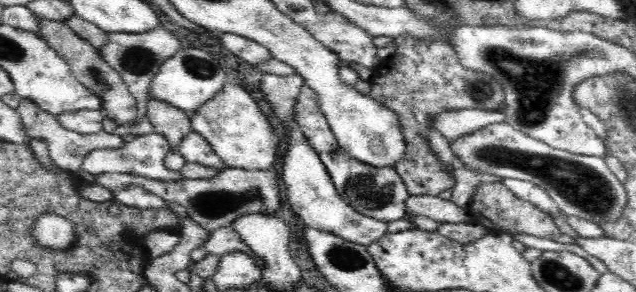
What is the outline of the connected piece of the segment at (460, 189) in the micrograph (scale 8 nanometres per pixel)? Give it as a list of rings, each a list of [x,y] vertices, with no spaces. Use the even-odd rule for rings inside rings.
[[[456,153],[453,154],[451,164],[454,167],[455,178],[457,179],[455,186],[452,188],[451,200],[460,208],[468,208],[469,202],[474,198],[475,190],[480,184],[501,182],[501,179],[494,174],[467,170],[462,163],[462,159]]]

